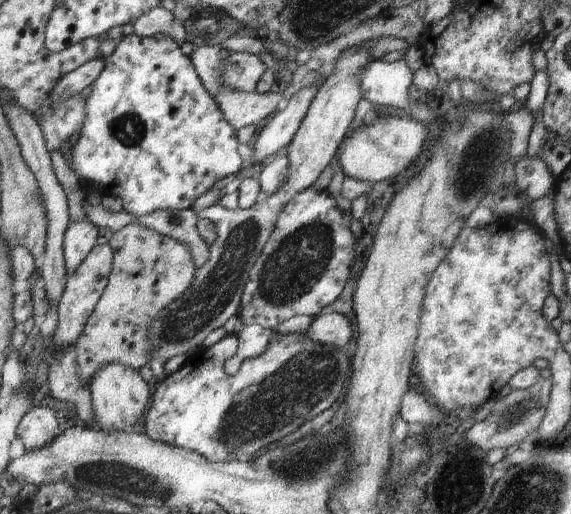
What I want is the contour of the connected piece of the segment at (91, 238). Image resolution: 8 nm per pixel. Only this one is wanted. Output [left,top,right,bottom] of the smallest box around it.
[64,218,98,273]

